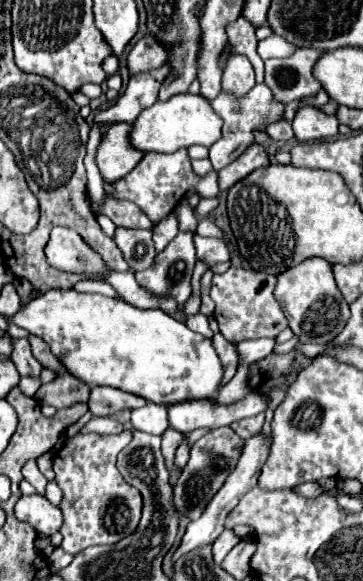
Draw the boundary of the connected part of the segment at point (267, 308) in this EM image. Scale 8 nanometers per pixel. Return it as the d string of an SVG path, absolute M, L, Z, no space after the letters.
M230 267L222 275L214 275L212 279L212 301L216 303L214 319L218 321L220 333L230 343L240 343L246 339L260 339L260 337L276 337L280 331L288 327L288 319L280 303L274 297L276 277L252 269Z

